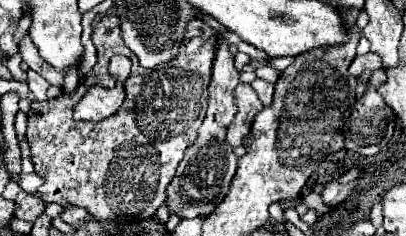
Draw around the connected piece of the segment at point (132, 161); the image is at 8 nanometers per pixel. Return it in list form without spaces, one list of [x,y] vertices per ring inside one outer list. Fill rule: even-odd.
[[[104,16],[92,24],[92,42],[96,42],[98,62],[94,74],[86,78],[86,84],[80,84],[74,94],[60,94],[58,98],[44,102],[34,100],[28,112],[26,140],[30,146],[30,160],[36,174],[46,178],[38,196],[62,206],[80,206],[96,220],[152,218],[164,204],[166,186],[172,182],[184,150],[196,140],[196,132],[208,108],[208,84],[218,46],[218,32],[202,20],[192,20],[178,56],[154,70],[142,68],[134,52],[126,48],[116,16]],[[114,54],[132,60],[130,76],[124,82],[126,100],[108,120],[74,122],[74,106],[88,86],[102,84],[114,88],[116,82],[108,72]],[[108,168],[110,182],[106,182]]]

